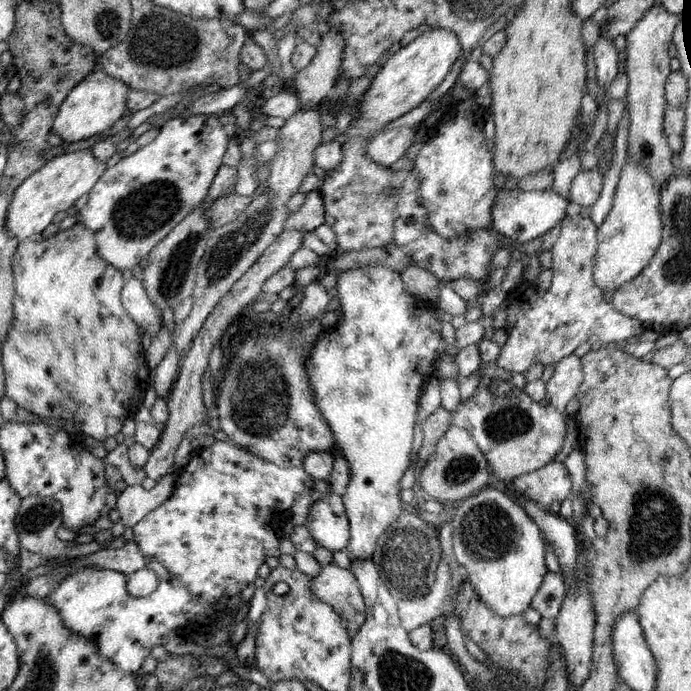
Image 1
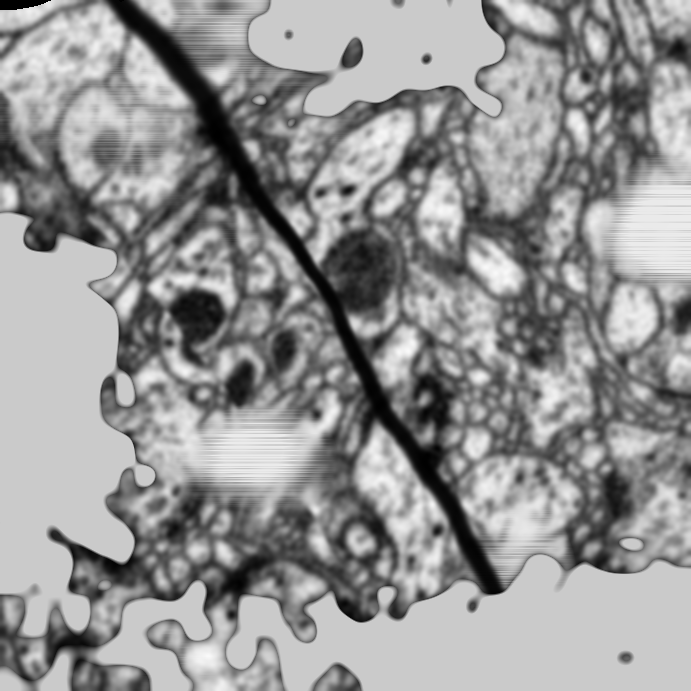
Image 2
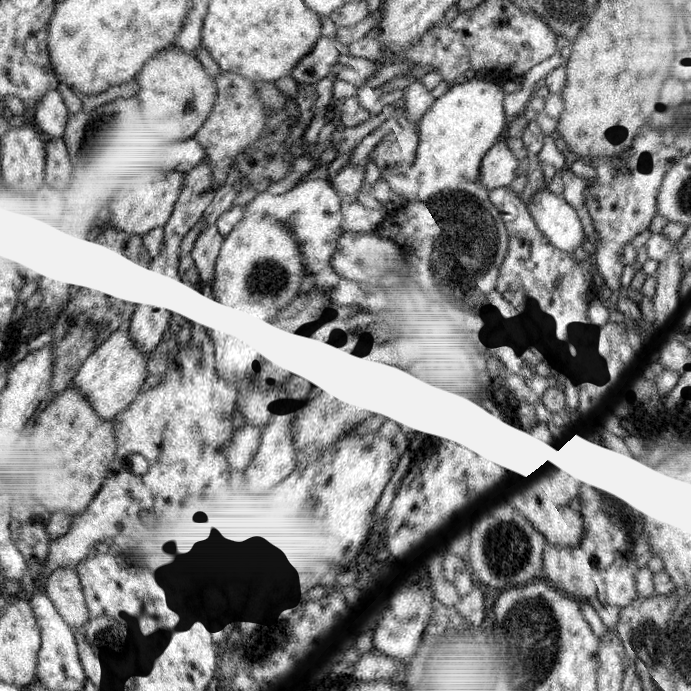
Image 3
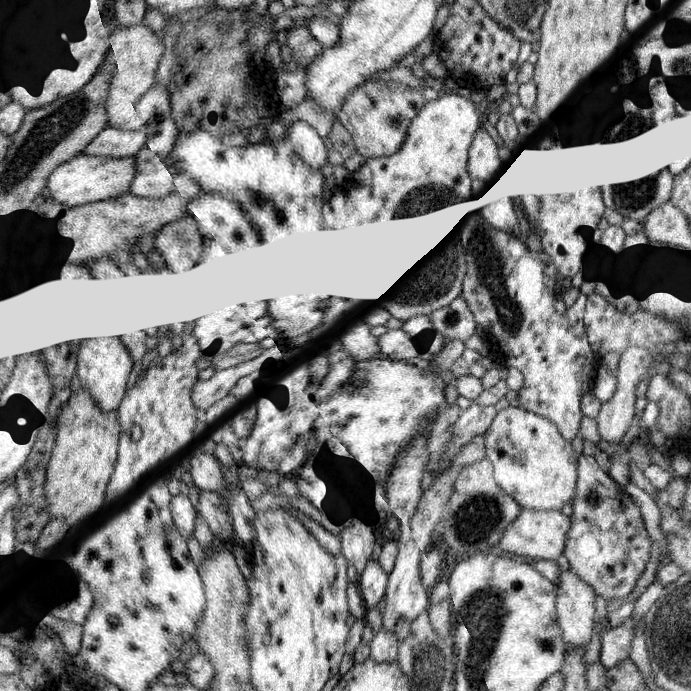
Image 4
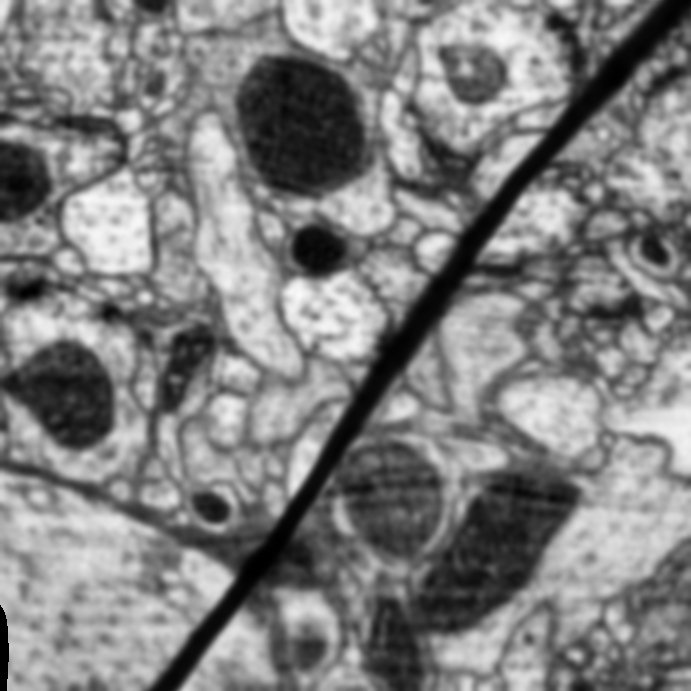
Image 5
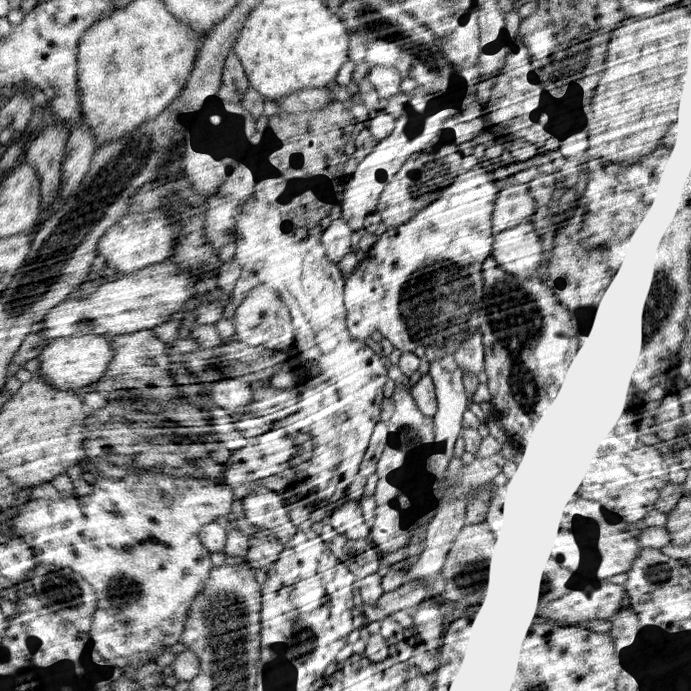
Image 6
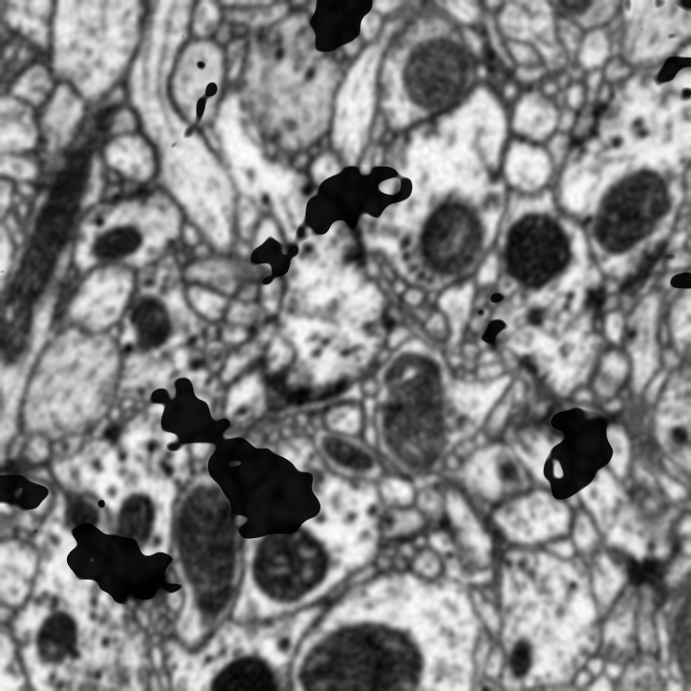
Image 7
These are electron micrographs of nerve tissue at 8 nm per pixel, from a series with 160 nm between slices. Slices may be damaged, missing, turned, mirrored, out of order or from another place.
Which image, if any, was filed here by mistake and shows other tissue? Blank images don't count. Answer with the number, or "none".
5

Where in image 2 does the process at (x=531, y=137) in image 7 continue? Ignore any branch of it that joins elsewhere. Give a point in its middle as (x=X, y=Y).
(x=390, y=197)

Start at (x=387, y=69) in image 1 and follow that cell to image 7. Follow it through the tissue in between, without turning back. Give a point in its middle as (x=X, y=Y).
(x=441, y=205)

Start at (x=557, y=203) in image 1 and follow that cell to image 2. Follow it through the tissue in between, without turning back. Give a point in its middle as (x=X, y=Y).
(x=498, y=273)

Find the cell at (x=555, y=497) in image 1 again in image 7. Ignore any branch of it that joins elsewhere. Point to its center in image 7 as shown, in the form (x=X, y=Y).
(x=526, y=521)

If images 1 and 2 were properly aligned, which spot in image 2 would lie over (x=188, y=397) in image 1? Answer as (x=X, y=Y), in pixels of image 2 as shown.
(x=257, y=510)

